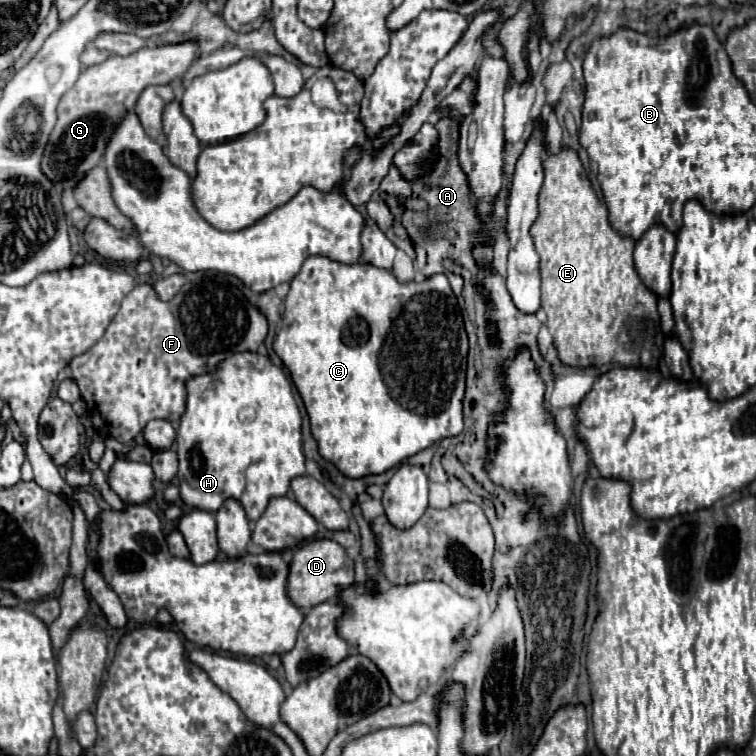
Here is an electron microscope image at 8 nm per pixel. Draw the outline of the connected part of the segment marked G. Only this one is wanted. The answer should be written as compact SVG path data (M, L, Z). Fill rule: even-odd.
M169 44L159 48L141 48L131 56L111 56L109 60L89 66L81 72L75 86L65 92L57 106L57 124L49 136L41 158L41 172L63 192L77 188L81 176L101 164L105 148L121 124L121 120L135 108L141 92L147 86L171 84L187 72L191 62L197 58L197 44Z

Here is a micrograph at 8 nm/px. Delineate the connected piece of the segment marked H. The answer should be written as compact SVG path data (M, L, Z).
M239 352L223 360L213 374L193 376L187 382L187 410L176 431L179 456L179 492L187 506L217 512L227 498L235 498L251 522L259 520L271 498L289 494L291 480L305 474L305 454L301 448L301 416L291 396L291 384L281 368L267 356Z

